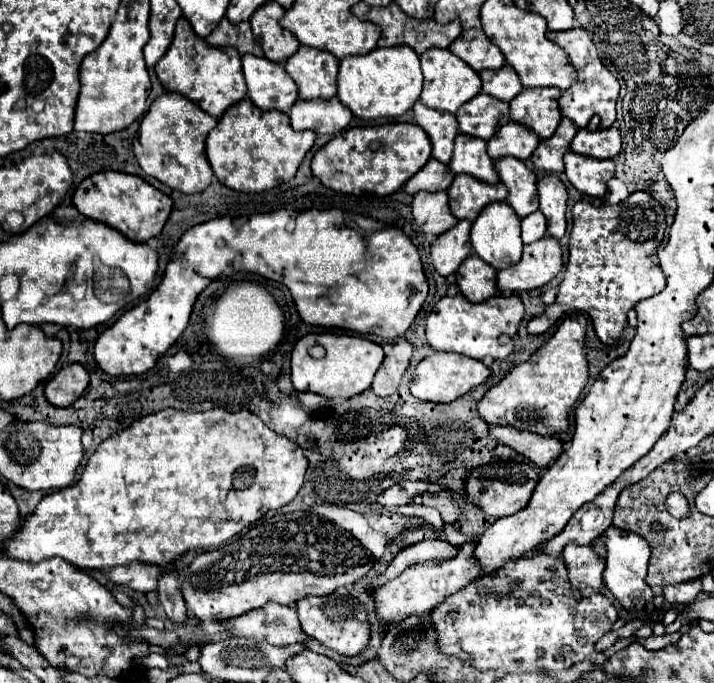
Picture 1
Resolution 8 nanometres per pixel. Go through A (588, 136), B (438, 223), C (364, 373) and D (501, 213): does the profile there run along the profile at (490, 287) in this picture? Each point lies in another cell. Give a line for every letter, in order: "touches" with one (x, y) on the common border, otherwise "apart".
A: apart
B: apart
C: apart
D: touches (485, 261)

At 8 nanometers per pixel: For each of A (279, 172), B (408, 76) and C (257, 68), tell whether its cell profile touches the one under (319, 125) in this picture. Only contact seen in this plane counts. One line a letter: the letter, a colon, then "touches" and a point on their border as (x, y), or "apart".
A: touches (300, 130)
B: touches (343, 105)
C: touches (292, 106)

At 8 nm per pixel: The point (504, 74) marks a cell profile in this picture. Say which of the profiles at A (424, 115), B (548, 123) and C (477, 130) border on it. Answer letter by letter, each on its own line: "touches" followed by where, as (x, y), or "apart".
A: apart
B: touches (516, 96)
C: touches (495, 98)

